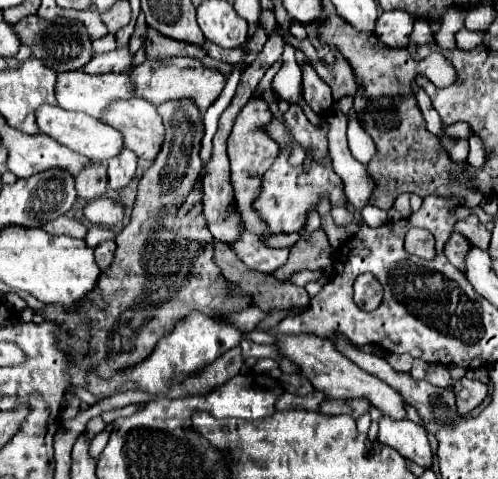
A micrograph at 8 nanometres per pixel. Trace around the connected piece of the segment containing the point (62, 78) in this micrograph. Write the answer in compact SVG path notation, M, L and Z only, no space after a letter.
M74 70L74 72L66 72L66 74L58 74L56 98L58 98L60 108L70 110L70 112L84 112L90 118L100 120L112 102L134 98L134 82L124 72L92 76L92 74L82 74L82 70Z

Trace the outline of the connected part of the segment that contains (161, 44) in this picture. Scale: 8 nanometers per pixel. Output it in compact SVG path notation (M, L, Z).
M148 28L146 56L156 58L156 60L166 60L166 58L172 58L172 56L190 56L190 58L202 60L206 56L206 52L202 48L198 48L198 46L190 46L186 42L172 40L172 38L162 36L160 32Z

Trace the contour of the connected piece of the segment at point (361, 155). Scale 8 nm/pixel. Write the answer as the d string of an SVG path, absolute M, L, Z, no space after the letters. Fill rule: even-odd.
M350 118L348 124L348 146L352 156L356 160L362 160L362 164L366 164L376 154L376 146L372 138L362 130L362 126L358 126L358 122L354 122L354 118Z

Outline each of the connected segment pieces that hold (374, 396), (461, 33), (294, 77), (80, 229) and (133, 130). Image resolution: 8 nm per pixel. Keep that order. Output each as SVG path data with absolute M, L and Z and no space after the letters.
M286 334L286 336L276 336L276 338L278 338L278 344L276 344L278 350L282 350L282 354L286 354L288 360L302 366L302 374L314 384L316 390L324 392L328 398L344 398L344 400L364 398L370 402L370 406L378 408L382 416L388 416L392 420L406 418L406 400L392 386L374 378L366 370L358 368L346 356L338 354L338 350L334 350L334 344L326 342L326 338L320 338L314 334L298 334L298 336Z
M466 28L458 30L458 34L454 38L456 38L456 46L462 48L462 50L470 50L470 48L474 48L474 46L478 46L482 42L482 34L480 32L470 36L470 32Z
M286 44L284 46L284 54L282 54L282 68L280 72L274 76L274 82L272 82L272 88L280 94L282 100L288 100L288 102L302 102L300 98L300 82L302 82L302 70L300 70L300 64L296 62L296 56L294 56L296 48Z
M60 216L54 222L48 222L44 230L52 236L72 236L72 238L84 238L88 232L88 228L82 222L72 220L68 216Z
M142 98L118 102L118 106L110 106L110 114L102 120L122 132L124 144L138 158L154 162L164 142L164 124L162 118L158 118L156 106Z

